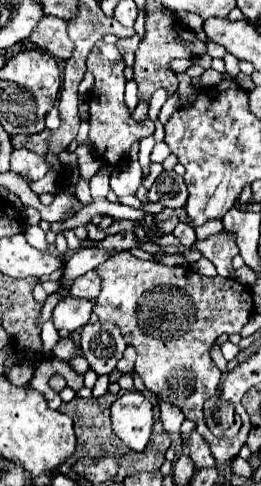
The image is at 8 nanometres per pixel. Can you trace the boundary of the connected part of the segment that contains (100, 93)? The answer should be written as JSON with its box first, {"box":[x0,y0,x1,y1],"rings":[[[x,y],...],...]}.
{"box":[87,41,155,159],"rings":[[[99,41],[87,57],[87,69],[95,75],[93,95],[89,101],[89,123],[91,123],[89,139],[93,141],[93,153],[99,159],[127,159],[131,145],[153,135],[155,125],[151,119],[137,123],[133,119],[133,113],[125,105],[125,97],[123,97],[125,83],[127,83],[123,75],[125,63],[115,45],[105,45],[103,41]]]}

